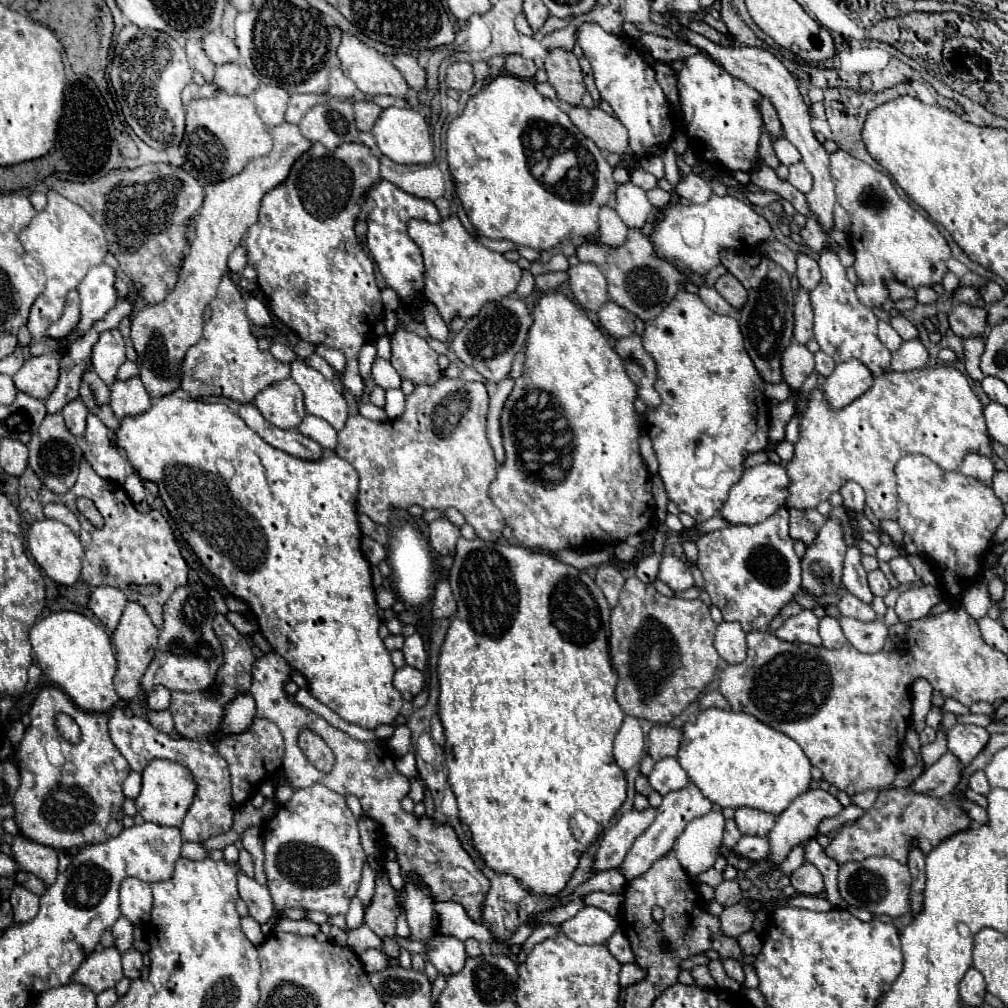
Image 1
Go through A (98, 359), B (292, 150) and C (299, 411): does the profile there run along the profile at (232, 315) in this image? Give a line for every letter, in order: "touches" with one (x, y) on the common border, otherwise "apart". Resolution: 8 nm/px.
A: apart
B: touches (184, 356)
C: touches (268, 386)

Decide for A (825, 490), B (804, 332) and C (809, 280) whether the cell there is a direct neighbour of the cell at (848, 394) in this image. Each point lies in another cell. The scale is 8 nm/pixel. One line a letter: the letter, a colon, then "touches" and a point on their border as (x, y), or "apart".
A: touches (847, 403)
B: apart
C: apart

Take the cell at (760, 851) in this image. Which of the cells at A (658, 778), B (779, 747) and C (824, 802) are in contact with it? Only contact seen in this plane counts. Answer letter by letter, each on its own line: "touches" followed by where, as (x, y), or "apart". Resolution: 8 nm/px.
A: apart
B: apart
C: touches (768, 847)

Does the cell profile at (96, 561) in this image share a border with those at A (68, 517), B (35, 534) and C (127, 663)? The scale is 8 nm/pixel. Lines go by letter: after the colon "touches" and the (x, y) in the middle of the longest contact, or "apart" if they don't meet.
A: touches (70, 509)
B: touches (83, 555)
C: touches (146, 613)

